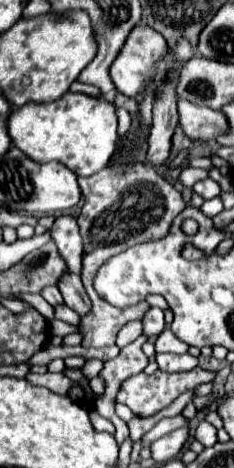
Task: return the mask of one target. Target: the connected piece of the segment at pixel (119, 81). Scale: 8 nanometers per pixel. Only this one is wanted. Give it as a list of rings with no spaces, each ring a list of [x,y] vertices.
[[[138,24],[130,32],[122,52],[110,68],[116,90],[130,98],[138,98],[140,94],[144,94],[148,80],[154,74],[156,62],[160,62],[166,52],[168,44],[162,34],[150,30],[150,26]]]

